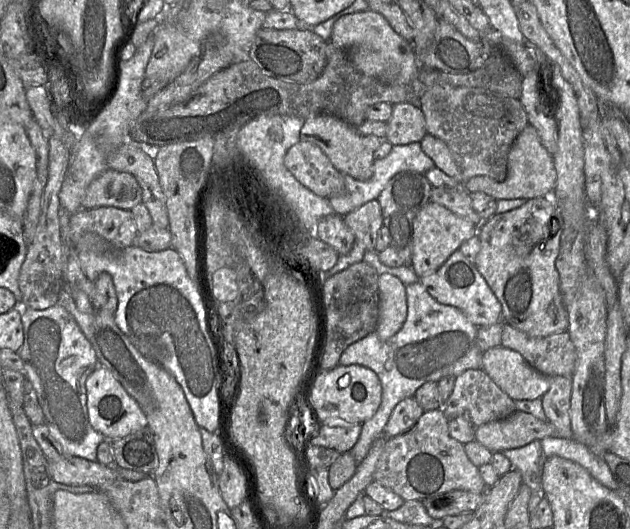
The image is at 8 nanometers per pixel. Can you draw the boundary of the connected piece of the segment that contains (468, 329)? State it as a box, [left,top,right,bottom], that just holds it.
[339,282,483,465]

